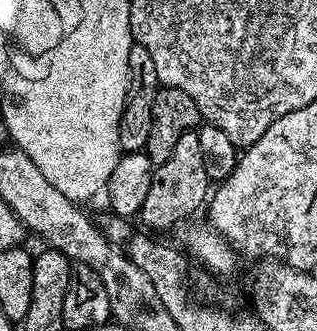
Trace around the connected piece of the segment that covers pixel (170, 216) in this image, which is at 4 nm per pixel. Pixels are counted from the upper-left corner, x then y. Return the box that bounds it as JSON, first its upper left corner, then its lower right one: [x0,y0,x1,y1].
[139,130,211,230]

